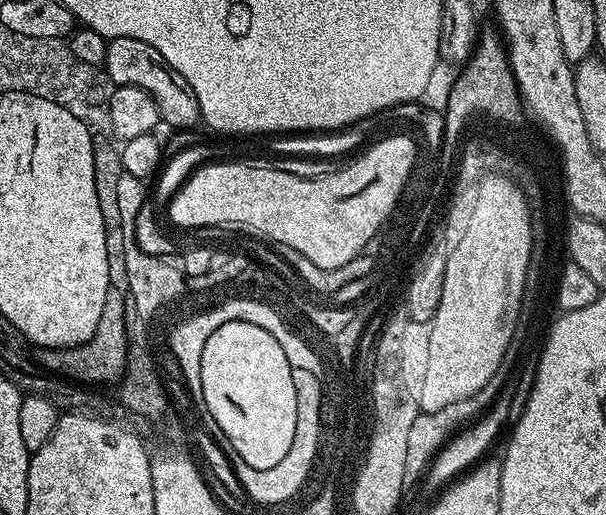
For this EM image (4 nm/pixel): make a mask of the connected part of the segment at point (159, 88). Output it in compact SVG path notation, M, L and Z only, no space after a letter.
M118 37L107 40L104 48L102 71L116 87L137 87L146 93L158 105L161 120L167 122L172 129L192 129L201 122L198 97L190 85L186 85L186 77L168 66L166 57L154 49L154 45L146 45L146 41L138 41L134 37Z

